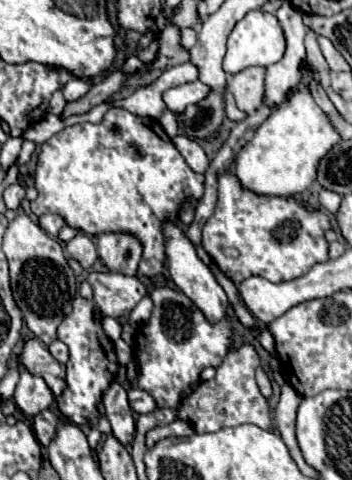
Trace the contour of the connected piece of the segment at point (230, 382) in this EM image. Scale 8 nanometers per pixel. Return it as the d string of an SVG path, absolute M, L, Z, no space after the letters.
M243 345L229 353L217 375L211 381L201 381L199 387L183 399L179 407L179 419L189 421L197 433L213 433L223 427L237 427L243 423L253 423L261 429L271 429L269 421L269 401L259 393L255 383L255 369L259 367L259 355L253 345Z

